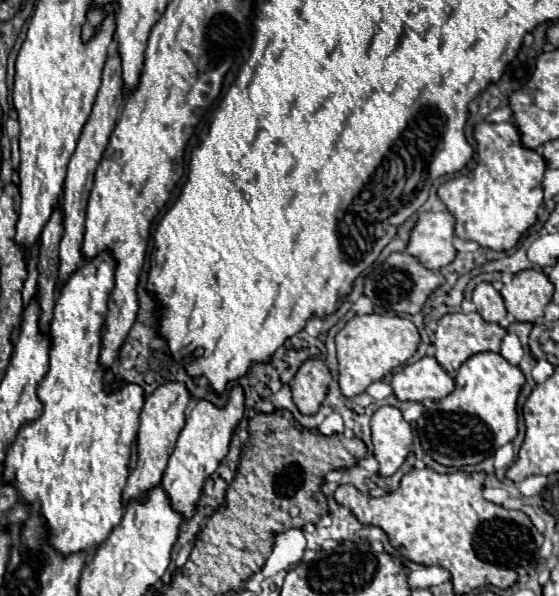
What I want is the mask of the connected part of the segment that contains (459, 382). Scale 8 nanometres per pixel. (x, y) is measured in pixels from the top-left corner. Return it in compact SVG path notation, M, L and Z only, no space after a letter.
M477 353L469 357L457 377L455 391L439 401L425 401L425 413L417 421L417 433L423 449L437 463L447 467L463 467L481 463L501 445L515 439L517 429L517 397L525 385L525 375L499 353Z

